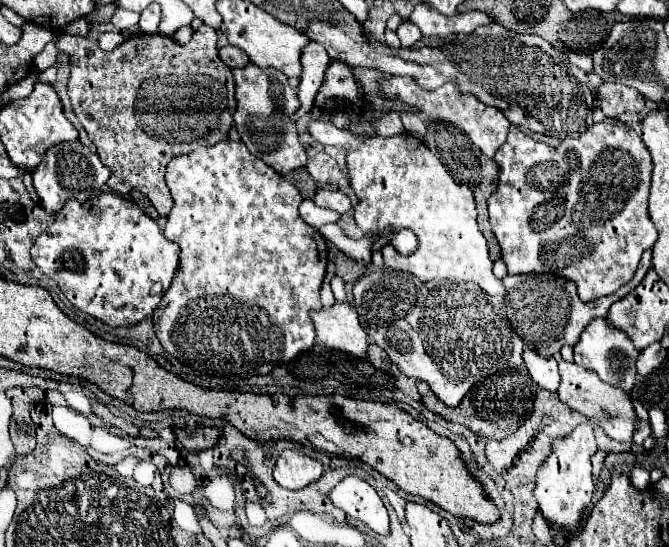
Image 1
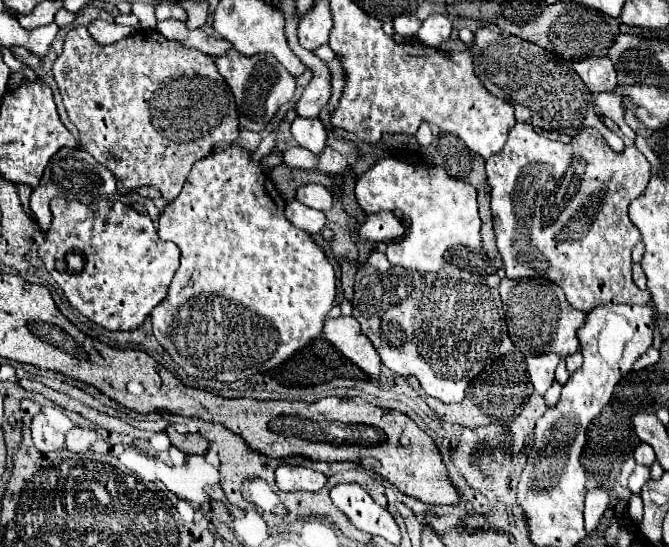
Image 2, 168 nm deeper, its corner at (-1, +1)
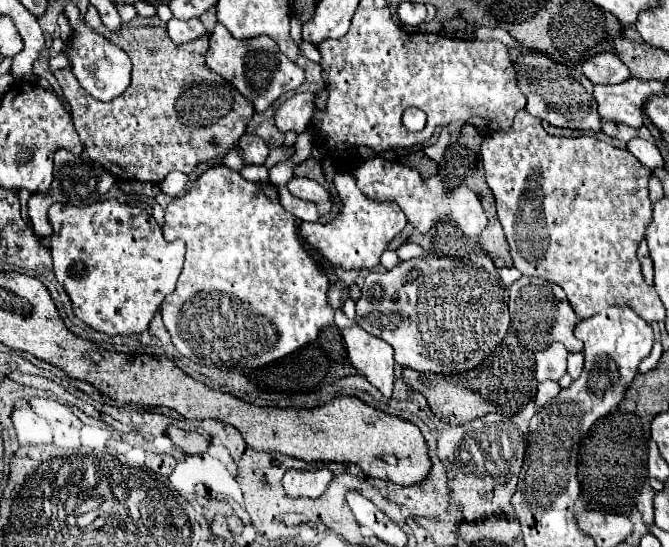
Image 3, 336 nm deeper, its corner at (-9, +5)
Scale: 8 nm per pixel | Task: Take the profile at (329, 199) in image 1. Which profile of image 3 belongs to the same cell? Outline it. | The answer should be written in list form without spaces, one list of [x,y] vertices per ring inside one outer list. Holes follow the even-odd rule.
[[[292,177],[286,183],[286,187],[292,195],[296,195],[298,199],[304,199],[304,201],[322,203],[322,201],[330,199],[328,191],[318,181],[312,181],[312,179],[306,179],[306,177]]]

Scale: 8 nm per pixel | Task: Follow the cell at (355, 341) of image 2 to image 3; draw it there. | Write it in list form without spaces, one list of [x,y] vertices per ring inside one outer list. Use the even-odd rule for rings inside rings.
[[[358,325],[344,329],[342,337],[346,341],[348,357],[354,369],[364,375],[386,399],[392,395],[394,385],[394,351],[386,341],[372,337]]]

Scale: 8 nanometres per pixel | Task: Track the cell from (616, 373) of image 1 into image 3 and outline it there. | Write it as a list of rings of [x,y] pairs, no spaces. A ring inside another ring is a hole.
[[[570,353],[568,355],[568,375],[572,379],[578,379],[580,377],[582,365],[584,365],[584,355],[582,353]]]

